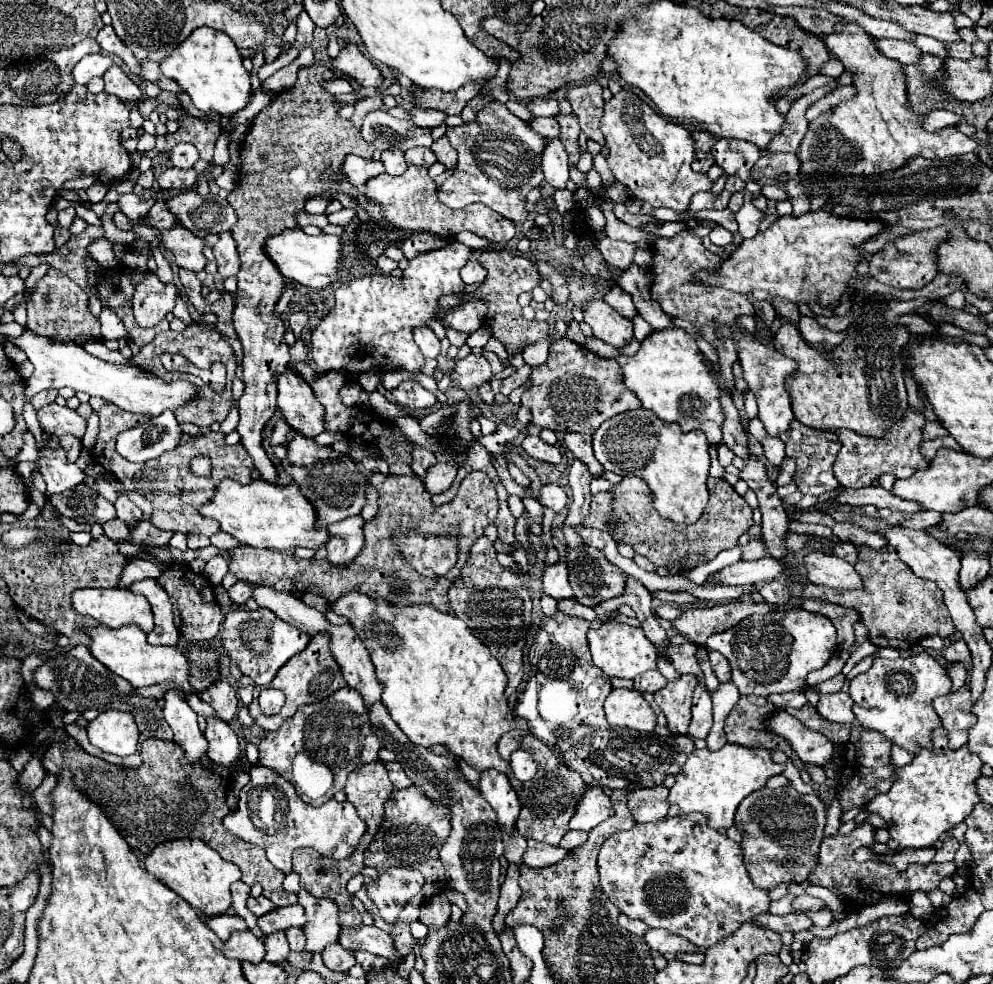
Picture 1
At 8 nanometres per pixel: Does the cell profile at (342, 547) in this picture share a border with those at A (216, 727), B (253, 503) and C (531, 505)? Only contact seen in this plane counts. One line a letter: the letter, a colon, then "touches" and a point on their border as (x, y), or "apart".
A: apart
B: touches (328, 536)
C: apart

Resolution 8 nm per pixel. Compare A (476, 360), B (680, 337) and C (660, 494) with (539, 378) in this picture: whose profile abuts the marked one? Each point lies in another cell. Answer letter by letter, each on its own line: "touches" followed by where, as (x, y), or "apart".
A: apart
B: touches (625, 385)
C: touches (612, 416)

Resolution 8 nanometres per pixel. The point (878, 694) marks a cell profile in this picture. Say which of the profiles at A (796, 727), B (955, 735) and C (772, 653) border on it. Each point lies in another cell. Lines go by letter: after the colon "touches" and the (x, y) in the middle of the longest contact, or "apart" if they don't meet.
A: apart
B: touches (935, 709)
C: apart

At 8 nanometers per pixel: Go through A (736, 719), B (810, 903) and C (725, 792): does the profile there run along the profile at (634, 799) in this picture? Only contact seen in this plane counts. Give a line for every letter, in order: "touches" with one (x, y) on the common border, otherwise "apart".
A: apart
B: apart
C: touches (667, 797)

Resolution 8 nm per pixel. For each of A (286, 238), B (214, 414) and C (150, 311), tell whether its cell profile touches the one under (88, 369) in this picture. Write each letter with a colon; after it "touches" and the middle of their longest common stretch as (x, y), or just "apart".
A: apart
B: touches (199, 394)
C: apart

